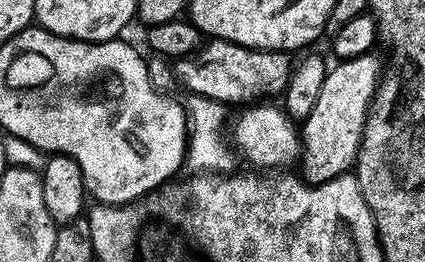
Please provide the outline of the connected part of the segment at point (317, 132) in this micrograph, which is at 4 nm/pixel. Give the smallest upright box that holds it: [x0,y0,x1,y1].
[300,53,384,184]

